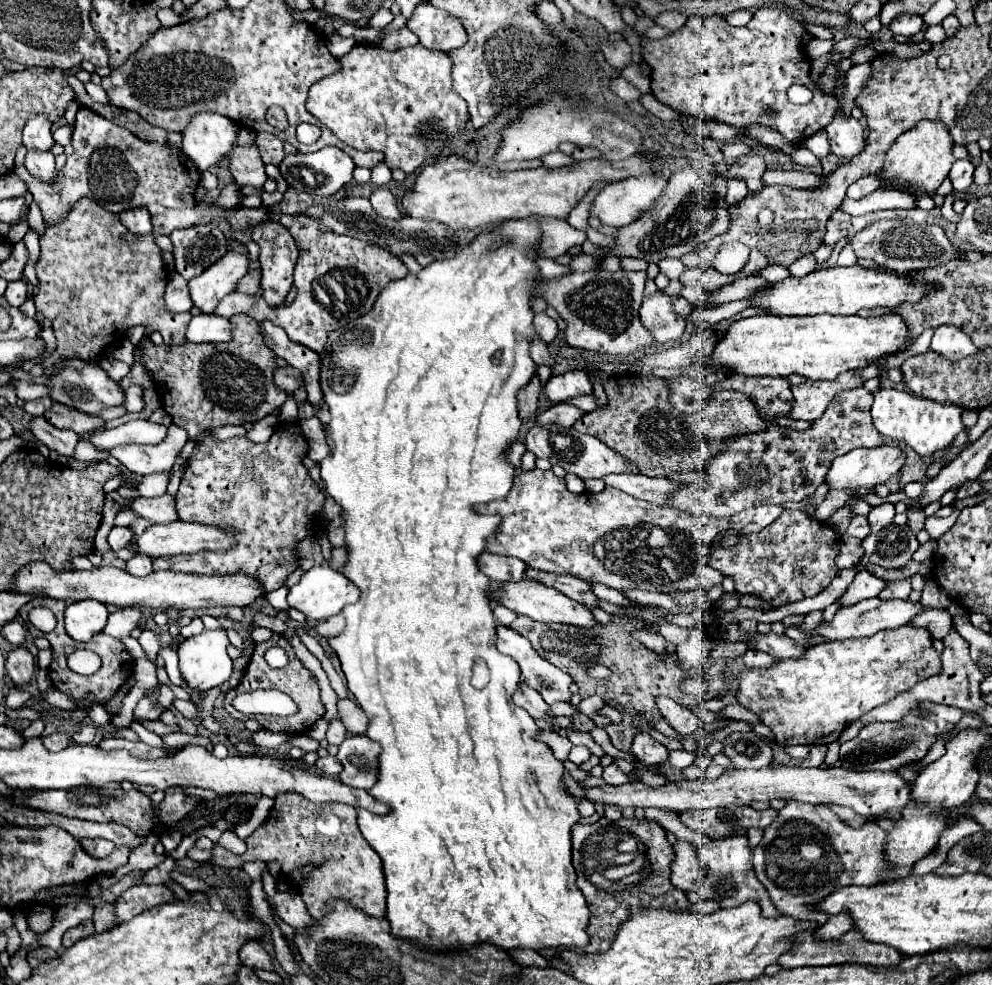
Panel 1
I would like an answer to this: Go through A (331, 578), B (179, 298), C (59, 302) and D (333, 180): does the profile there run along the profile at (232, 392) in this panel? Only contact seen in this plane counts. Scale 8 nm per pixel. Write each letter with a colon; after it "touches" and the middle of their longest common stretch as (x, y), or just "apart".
A: apart
B: apart
C: touches (145, 364)
D: apart

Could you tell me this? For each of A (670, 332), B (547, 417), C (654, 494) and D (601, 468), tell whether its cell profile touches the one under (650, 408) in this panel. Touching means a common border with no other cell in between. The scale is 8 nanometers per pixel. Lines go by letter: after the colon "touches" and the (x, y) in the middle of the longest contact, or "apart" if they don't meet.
A: apart
B: touches (578, 419)
C: touches (652, 476)
D: touches (607, 447)

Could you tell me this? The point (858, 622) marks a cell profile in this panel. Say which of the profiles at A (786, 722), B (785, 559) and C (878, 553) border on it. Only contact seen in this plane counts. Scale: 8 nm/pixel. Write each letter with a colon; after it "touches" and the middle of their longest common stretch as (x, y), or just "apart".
A: touches (866, 636)
B: apart
C: apart

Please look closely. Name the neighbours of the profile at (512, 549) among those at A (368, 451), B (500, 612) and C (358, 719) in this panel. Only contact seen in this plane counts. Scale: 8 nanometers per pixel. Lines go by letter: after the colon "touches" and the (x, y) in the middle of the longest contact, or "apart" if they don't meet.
A: touches (498, 529)
B: apart
C: apart

